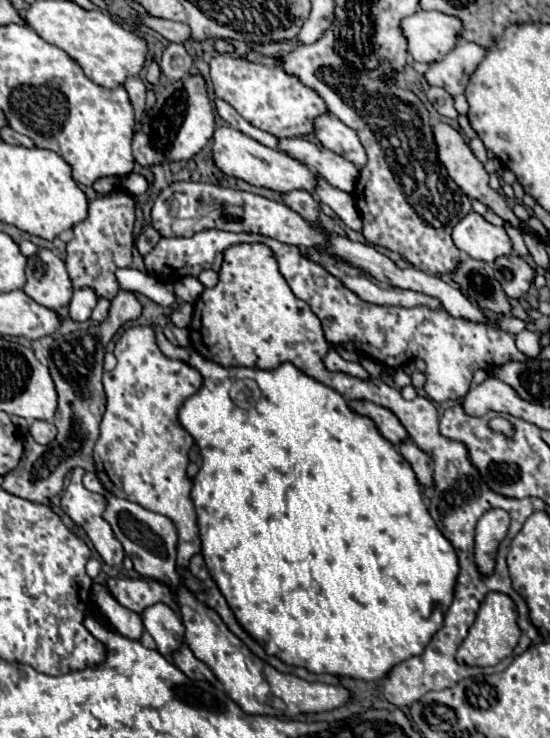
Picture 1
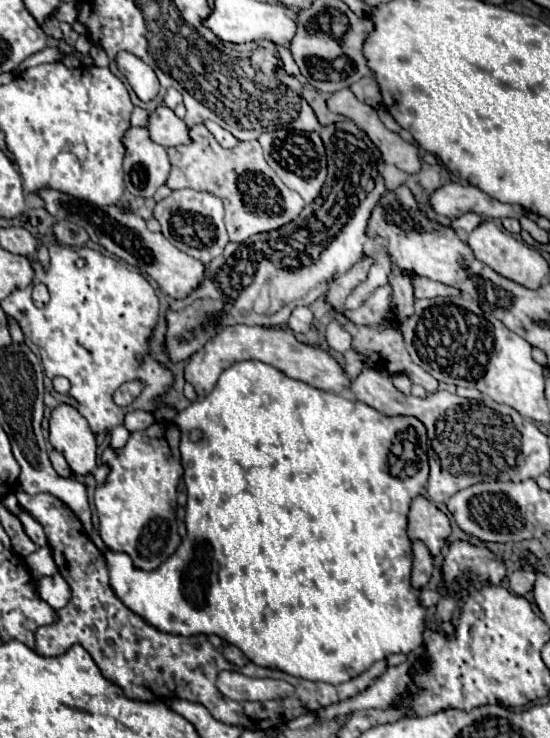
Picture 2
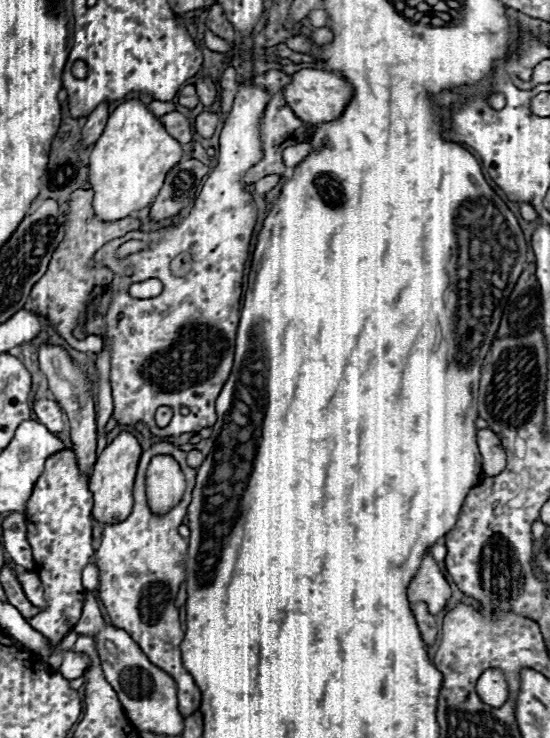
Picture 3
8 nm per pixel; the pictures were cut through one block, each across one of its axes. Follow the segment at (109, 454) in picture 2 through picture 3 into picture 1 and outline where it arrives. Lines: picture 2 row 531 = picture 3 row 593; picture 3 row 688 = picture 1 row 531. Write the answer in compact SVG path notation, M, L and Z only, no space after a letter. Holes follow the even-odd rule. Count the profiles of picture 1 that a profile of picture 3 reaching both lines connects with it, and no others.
M148 326L128 328L114 346L114 356L118 360L116 368L104 372L104 390L106 390L106 412L100 424L100 438L94 446L96 474L102 486L130 502L140 504L146 510L170 518L178 530L178 566L188 566L188 560L200 552L200 534L196 524L196 512L190 498L192 480L186 474L188 450L194 438L178 422L180 404L184 404L192 394L202 388L202 374L186 362L170 360L164 356L156 344L154 332Z

